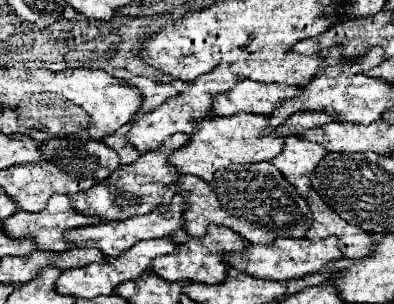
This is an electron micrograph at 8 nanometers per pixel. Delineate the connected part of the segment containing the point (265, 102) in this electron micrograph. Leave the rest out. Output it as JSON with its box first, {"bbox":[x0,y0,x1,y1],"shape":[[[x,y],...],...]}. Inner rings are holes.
{"bbox":[216,79,300,117],"shape":[[[244,79],[236,87],[232,87],[232,91],[226,91],[226,95],[220,95],[220,99],[216,99],[216,115],[228,117],[240,111],[270,115],[280,103],[296,95],[300,95],[300,87],[296,85],[258,83]]]}

